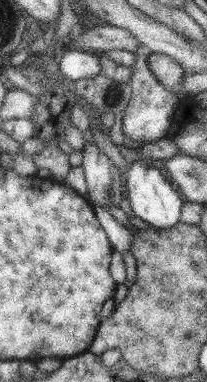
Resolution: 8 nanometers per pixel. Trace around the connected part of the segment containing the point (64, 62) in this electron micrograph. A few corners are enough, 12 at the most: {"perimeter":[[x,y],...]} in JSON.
{"perimeter":[[67,46],[52,58],[67,83],[100,73],[97,56]]}

